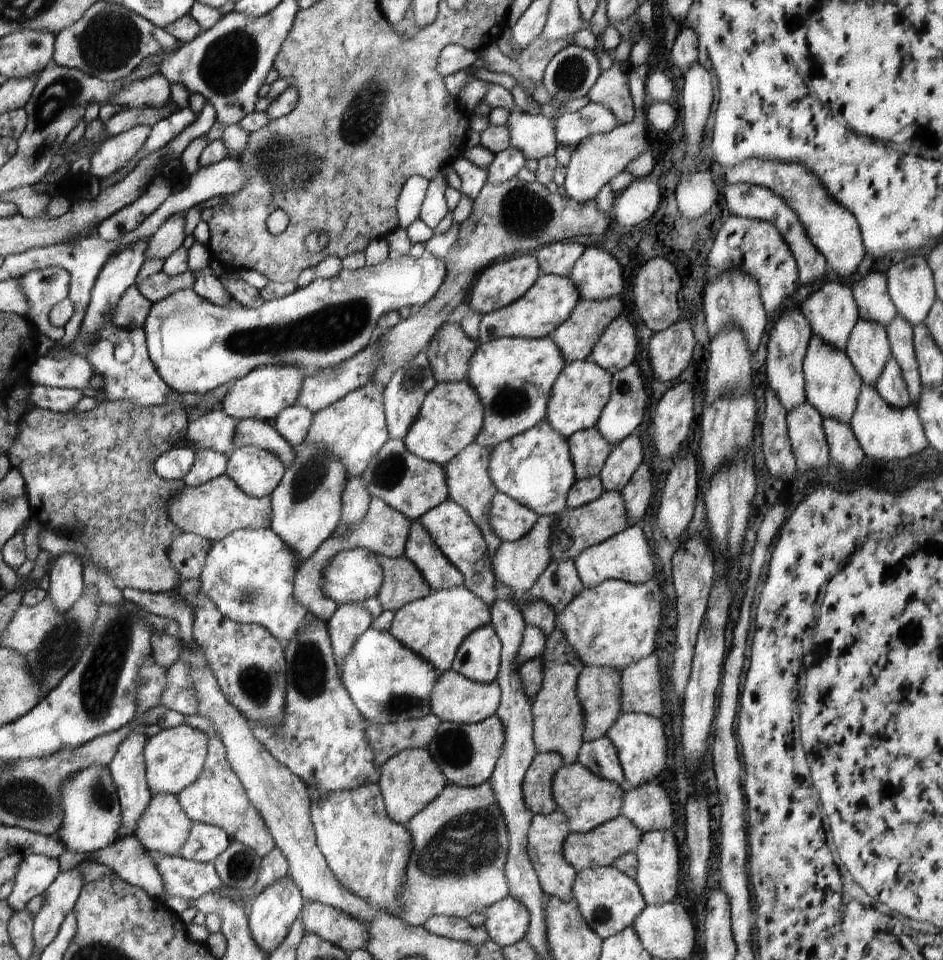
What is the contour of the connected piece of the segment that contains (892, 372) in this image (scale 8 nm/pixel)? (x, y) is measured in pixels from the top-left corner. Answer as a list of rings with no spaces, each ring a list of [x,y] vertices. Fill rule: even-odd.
[[[893,357],[887,360],[874,387],[882,400],[891,407],[904,408],[912,404],[900,365]]]

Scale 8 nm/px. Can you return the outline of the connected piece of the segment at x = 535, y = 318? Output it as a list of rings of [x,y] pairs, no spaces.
[[[542,272],[538,282],[530,288],[527,294],[507,307],[489,313],[479,313],[468,308],[462,318],[462,328],[468,338],[475,341],[478,346],[502,337],[541,339],[551,336],[559,324],[570,318],[580,299],[582,297],[571,277]]]

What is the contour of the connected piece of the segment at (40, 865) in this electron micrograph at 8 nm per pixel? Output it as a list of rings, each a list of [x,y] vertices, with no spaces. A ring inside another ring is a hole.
[[[37,854],[23,857],[12,892],[6,900],[13,912],[24,911],[28,901],[37,894],[42,894],[59,874],[56,859]]]

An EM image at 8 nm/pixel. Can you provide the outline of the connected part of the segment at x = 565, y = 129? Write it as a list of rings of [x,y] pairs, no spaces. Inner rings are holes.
[[[592,101],[573,113],[558,115],[554,121],[557,143],[573,149],[586,137],[596,133],[607,133],[616,127],[614,113]]]

